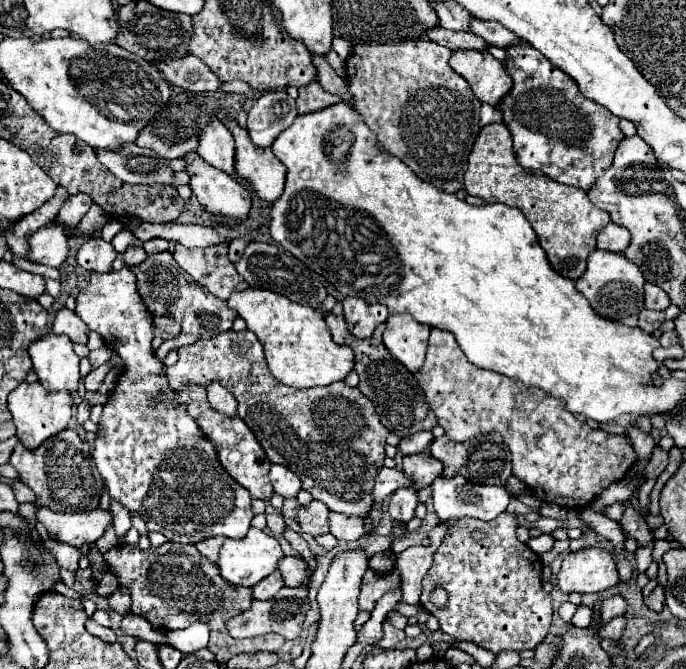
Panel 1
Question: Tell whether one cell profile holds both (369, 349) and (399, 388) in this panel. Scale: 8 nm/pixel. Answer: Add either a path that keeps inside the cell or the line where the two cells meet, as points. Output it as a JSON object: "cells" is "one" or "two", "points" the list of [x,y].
{"cells":"one","points":[[389,366]]}

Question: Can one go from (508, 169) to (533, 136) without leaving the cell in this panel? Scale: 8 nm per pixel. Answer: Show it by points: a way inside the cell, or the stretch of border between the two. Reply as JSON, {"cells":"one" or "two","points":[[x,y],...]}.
{"cells":"two","points":[[501,122],[504,123],[504,126],[512,135],[515,159],[522,168],[529,171],[540,171],[544,176],[549,176],[560,184],[566,184]]}

